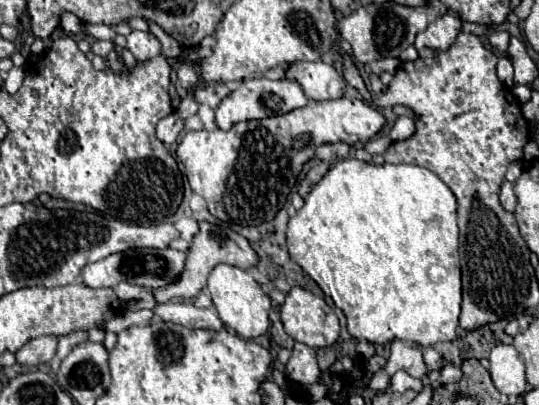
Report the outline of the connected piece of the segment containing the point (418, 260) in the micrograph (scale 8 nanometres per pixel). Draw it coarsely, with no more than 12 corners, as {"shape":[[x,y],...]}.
{"shape":[[342,159],[290,257],[354,339],[456,339],[456,197]]}

